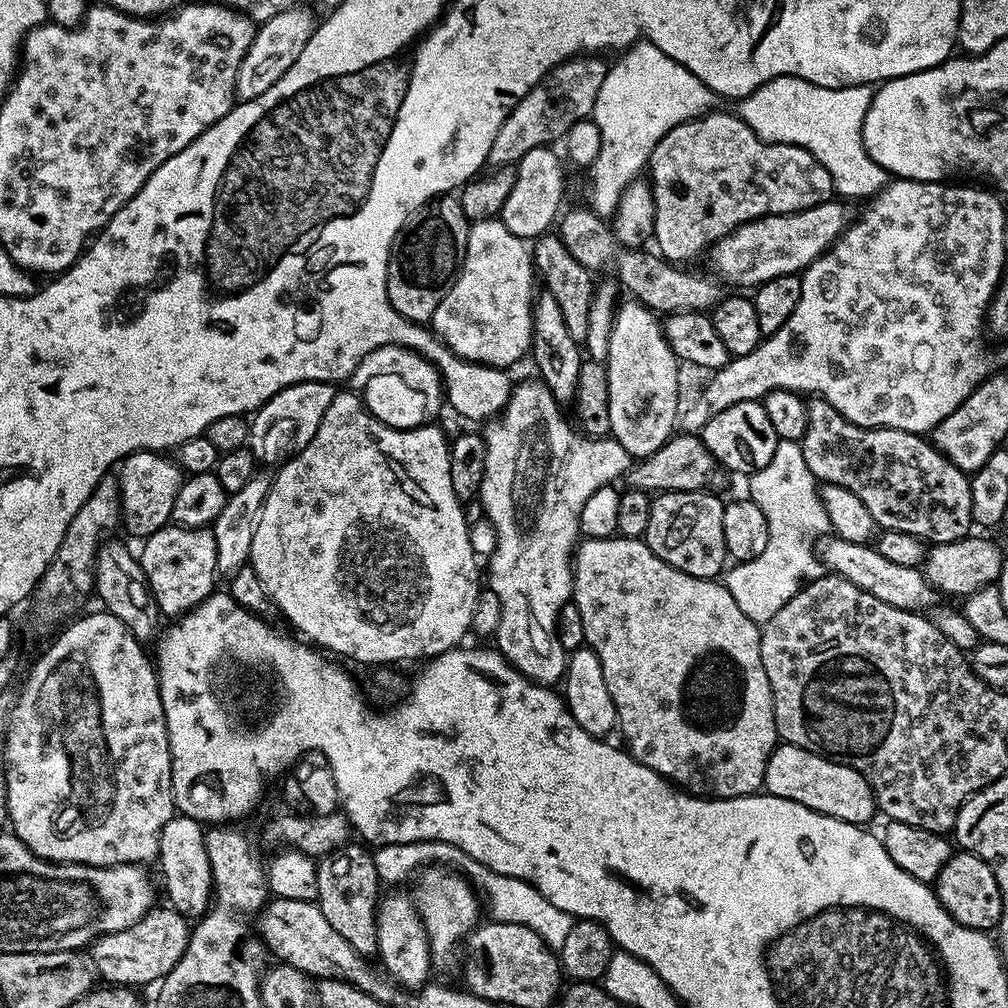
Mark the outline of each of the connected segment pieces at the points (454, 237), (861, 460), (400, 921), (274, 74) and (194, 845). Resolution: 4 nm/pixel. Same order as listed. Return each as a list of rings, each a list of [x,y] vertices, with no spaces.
[[[445,194],[427,200],[402,226],[400,233],[394,238],[390,258],[388,259],[388,297],[390,306],[402,314],[402,318],[414,324],[427,325],[431,321],[434,310],[438,310],[438,302],[452,289],[460,267],[464,265],[466,254],[466,238],[468,237],[469,220],[462,210],[459,199],[455,195]]]
[[[819,398],[809,399],[807,406],[806,434],[799,443],[810,473],[817,481],[842,486],[850,490],[850,494],[858,494],[858,498],[862,498],[862,506],[870,510],[870,518],[874,518],[877,529],[902,531],[929,545],[962,540],[973,531],[972,482],[969,473],[954,466],[954,462],[921,433],[893,428],[863,428],[842,418],[842,414],[838,414],[830,402]]]
[[[383,895],[377,904],[376,925],[378,926],[377,957],[381,967],[393,977],[399,986],[416,991],[429,981],[432,963],[431,941],[421,916],[409,895]]]
[[[308,6],[284,10],[263,21],[257,27],[254,42],[250,42],[250,50],[246,50],[246,58],[242,58],[242,66],[238,66],[236,100],[258,98],[258,94],[270,90],[270,86],[274,86],[274,82],[294,66],[294,62],[298,62],[298,54],[302,54],[302,49],[310,42],[317,23],[317,13]]]
[[[178,814],[162,828],[162,834],[159,835],[159,854],[156,862],[157,865],[160,864],[164,876],[164,886],[169,898],[167,901],[176,912],[182,913],[186,918],[202,916],[211,905],[214,894],[204,834],[205,829],[199,820]]]

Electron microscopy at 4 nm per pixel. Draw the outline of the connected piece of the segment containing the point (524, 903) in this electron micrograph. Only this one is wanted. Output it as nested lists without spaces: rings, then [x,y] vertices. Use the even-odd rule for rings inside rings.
[[[441,840],[379,845],[374,852],[374,866],[378,870],[378,878],[385,885],[400,884],[407,876],[415,877],[429,866],[443,866],[445,869],[455,870],[471,881],[486,905],[487,915],[489,912],[492,915],[489,917],[495,923],[517,924],[529,928],[553,950],[558,950],[562,942],[566,942],[570,926],[574,923],[573,916],[566,914],[566,910],[558,910],[554,902],[542,898],[542,894],[538,894],[538,890],[534,890],[534,886],[530,886],[526,881],[492,872],[462,850],[458,850],[458,846],[450,846]]]

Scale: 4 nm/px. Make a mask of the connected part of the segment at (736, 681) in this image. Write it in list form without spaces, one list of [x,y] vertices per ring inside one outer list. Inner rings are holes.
[[[613,534],[606,538],[581,539],[572,557],[572,598],[582,614],[584,643],[598,654],[602,662],[602,674],[606,677],[606,690],[614,698],[618,732],[624,735],[626,750],[642,766],[654,770],[659,776],[676,785],[677,789],[691,795],[714,800],[729,800],[739,796],[755,796],[763,789],[766,762],[775,750],[778,737],[774,722],[774,698],[770,690],[770,678],[766,678],[766,666],[762,666],[762,646],[760,645],[761,625],[756,624],[734,602],[734,594],[719,579],[707,580],[682,574],[670,562],[662,562],[650,550],[643,539],[634,536]]]

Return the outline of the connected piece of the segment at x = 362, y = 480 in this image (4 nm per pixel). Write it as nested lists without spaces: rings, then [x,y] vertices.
[[[340,390],[323,414],[317,433],[309,444],[284,460],[278,468],[280,473],[272,476],[272,485],[260,511],[260,521],[256,524],[254,542],[248,555],[252,569],[254,574],[258,574],[258,582],[262,582],[264,595],[272,601],[275,611],[280,611],[301,632],[297,632],[301,637],[329,653],[337,652],[332,653],[337,657],[345,656],[340,657],[345,661],[357,660],[371,666],[396,666],[399,660],[424,662],[449,652],[463,641],[460,639],[464,635],[469,635],[474,602],[478,602],[482,587],[482,572],[476,569],[476,552],[472,549],[472,536],[468,533],[468,520],[464,517],[465,505],[454,494],[454,485],[450,482],[450,440],[444,437],[442,429],[436,427],[435,423],[430,423],[420,428],[391,428],[370,415],[356,392]]]

